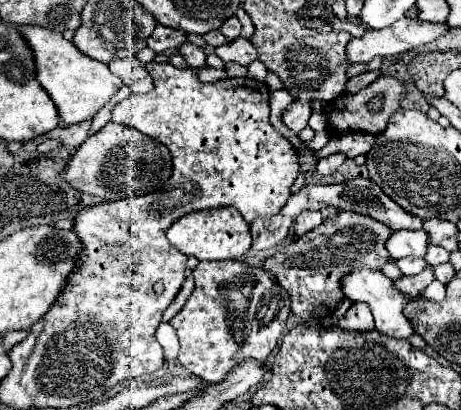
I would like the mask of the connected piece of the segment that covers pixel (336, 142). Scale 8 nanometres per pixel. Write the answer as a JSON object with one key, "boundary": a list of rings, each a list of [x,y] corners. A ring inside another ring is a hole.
{"boundary":[[[348,133],[344,137],[330,137],[326,147],[322,147],[318,157],[326,157],[332,153],[344,153],[346,157],[356,157],[356,155],[366,155],[366,151],[374,145],[376,135],[370,133]]]}

